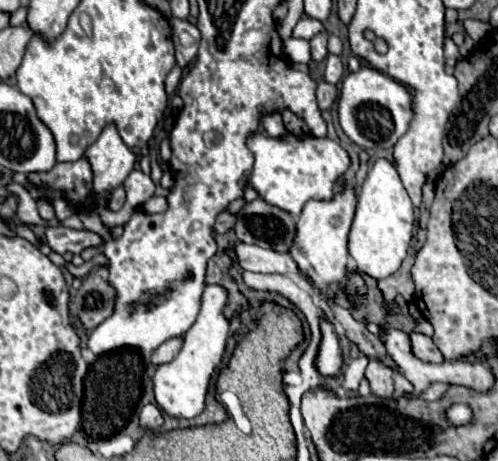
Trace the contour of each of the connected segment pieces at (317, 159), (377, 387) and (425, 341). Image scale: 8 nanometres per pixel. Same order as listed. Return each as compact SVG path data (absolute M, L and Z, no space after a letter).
M256 133L248 139L248 147L254 153L250 185L264 201L290 211L292 215L300 215L308 199L330 199L334 193L334 183L350 165L348 153L328 137L318 139L314 135L306 135L298 139L288 135L286 139L272 139L264 133Z
M370 359L366 367L366 379L370 381L370 389L374 395L388 397L394 393L394 369L380 359Z
M410 333L410 339L412 339L412 351L418 359L432 361L432 363L444 363L444 355L440 353L440 349L434 345L430 337L420 335L420 333Z

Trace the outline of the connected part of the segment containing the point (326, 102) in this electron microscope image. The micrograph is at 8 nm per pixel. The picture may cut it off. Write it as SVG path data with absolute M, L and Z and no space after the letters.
M320 83L318 85L318 105L322 111L328 111L332 107L332 103L338 99L338 89L336 85L330 85L330 83Z

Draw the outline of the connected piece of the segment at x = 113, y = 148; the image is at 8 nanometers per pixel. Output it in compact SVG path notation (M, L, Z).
M108 125L102 135L86 149L84 159L92 167L92 191L96 193L120 187L136 163L136 155L124 145L114 125Z

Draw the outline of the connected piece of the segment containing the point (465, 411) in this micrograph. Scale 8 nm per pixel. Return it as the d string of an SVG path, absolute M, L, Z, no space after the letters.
M462 403L460 405L452 405L446 414L448 421L452 425L460 426L472 423L472 411L468 409L468 405L462 405Z

